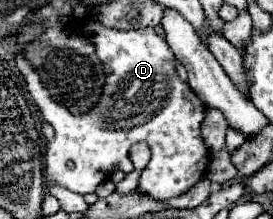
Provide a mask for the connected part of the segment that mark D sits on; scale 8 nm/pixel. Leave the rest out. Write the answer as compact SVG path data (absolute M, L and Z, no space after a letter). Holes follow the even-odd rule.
M92 17L76 23L78 33L92 37L92 43L98 51L98 57L104 65L106 85L98 105L84 115L72 115L66 107L58 105L42 85L34 67L18 53L22 43L28 43L42 27L26 25L16 39L16 63L22 75L26 77L28 91L36 105L40 107L44 119L54 127L56 139L48 143L46 149L46 181L58 187L66 187L74 193L86 195L94 193L102 183L102 177L112 171L114 165L120 165L124 173L134 169L130 159L130 145L146 141L152 157L150 163L140 171L138 189L154 199L166 201L178 197L206 173L208 149L200 137L200 123L204 119L204 105L194 95L194 91L182 83L172 65L172 51L154 29L138 31L116 31L100 23L94 23ZM74 161L74 169L68 169L66 163Z

